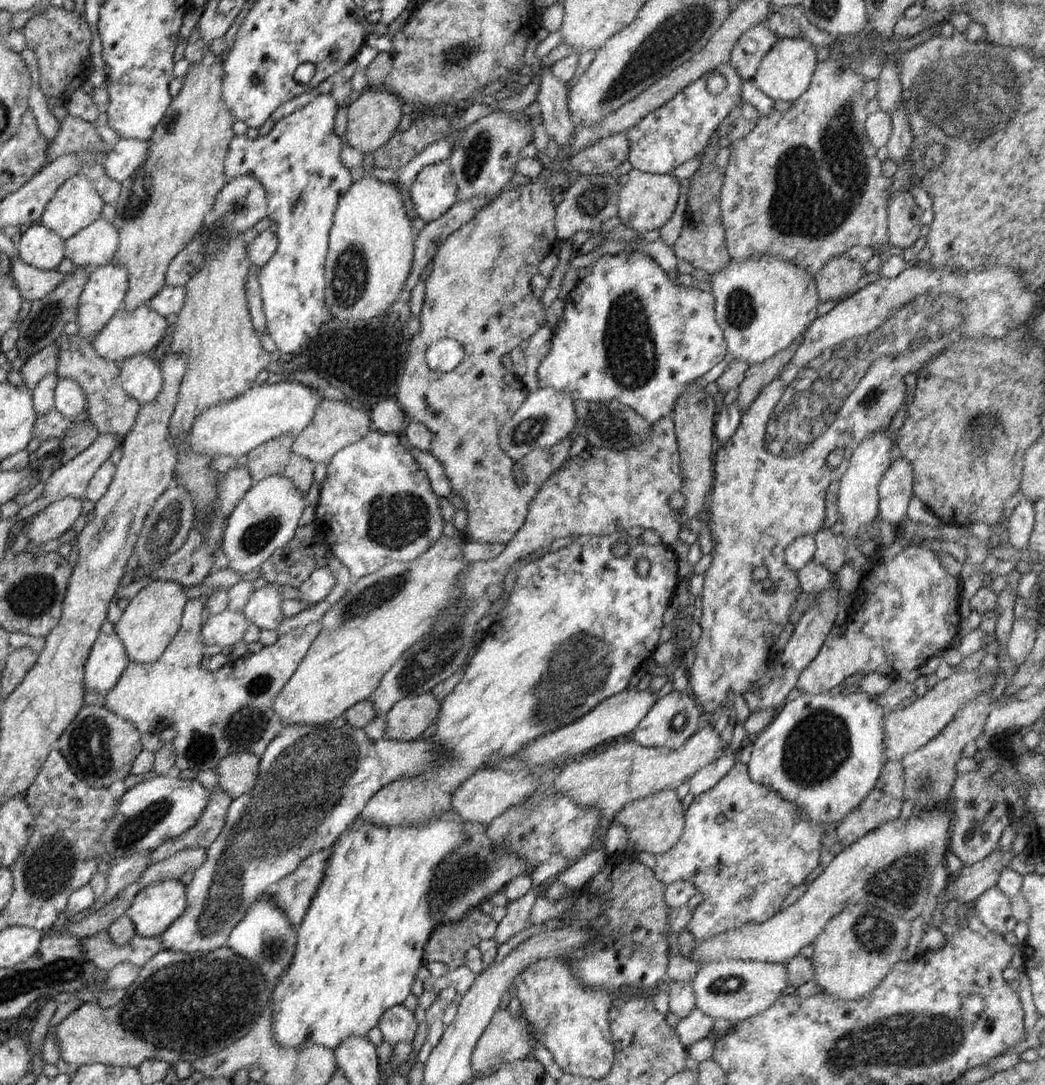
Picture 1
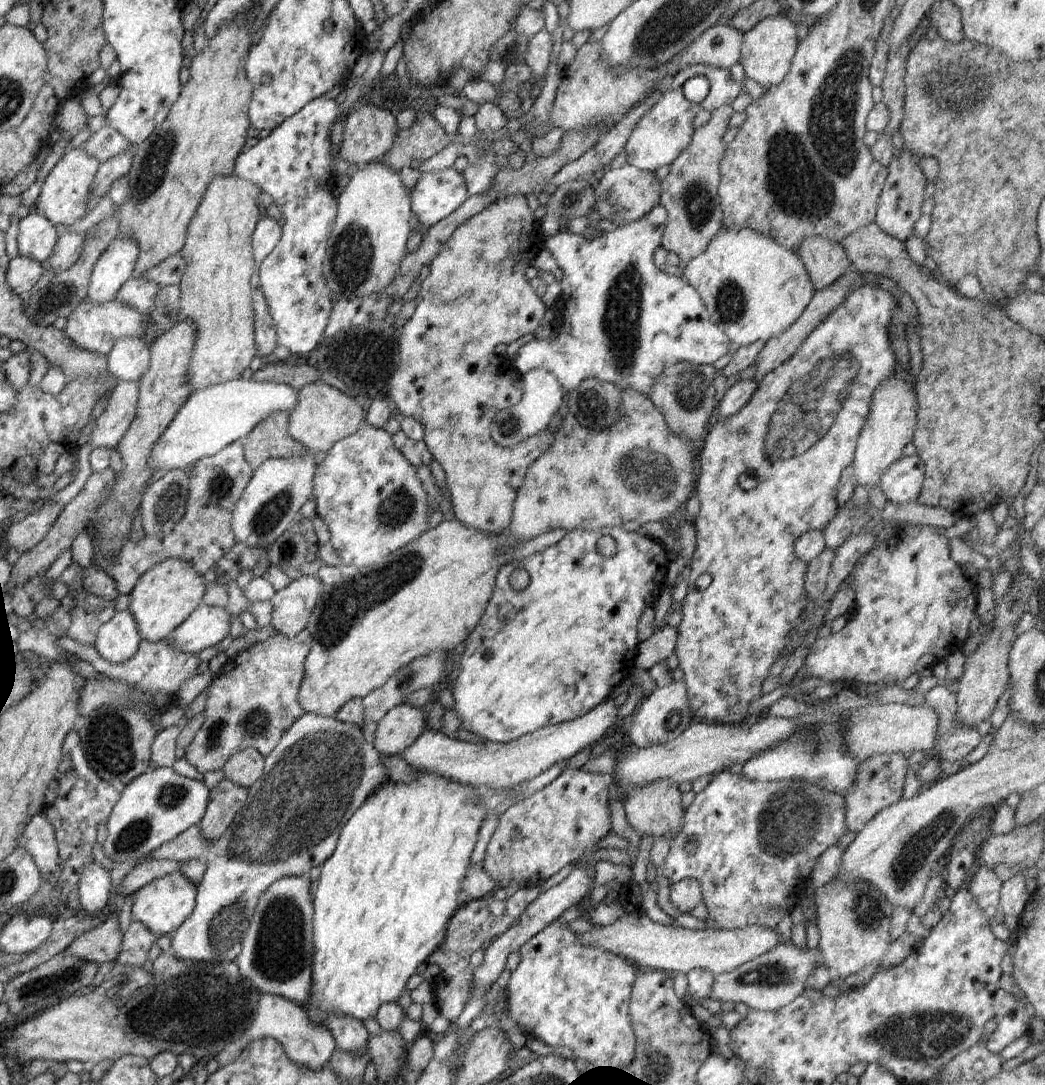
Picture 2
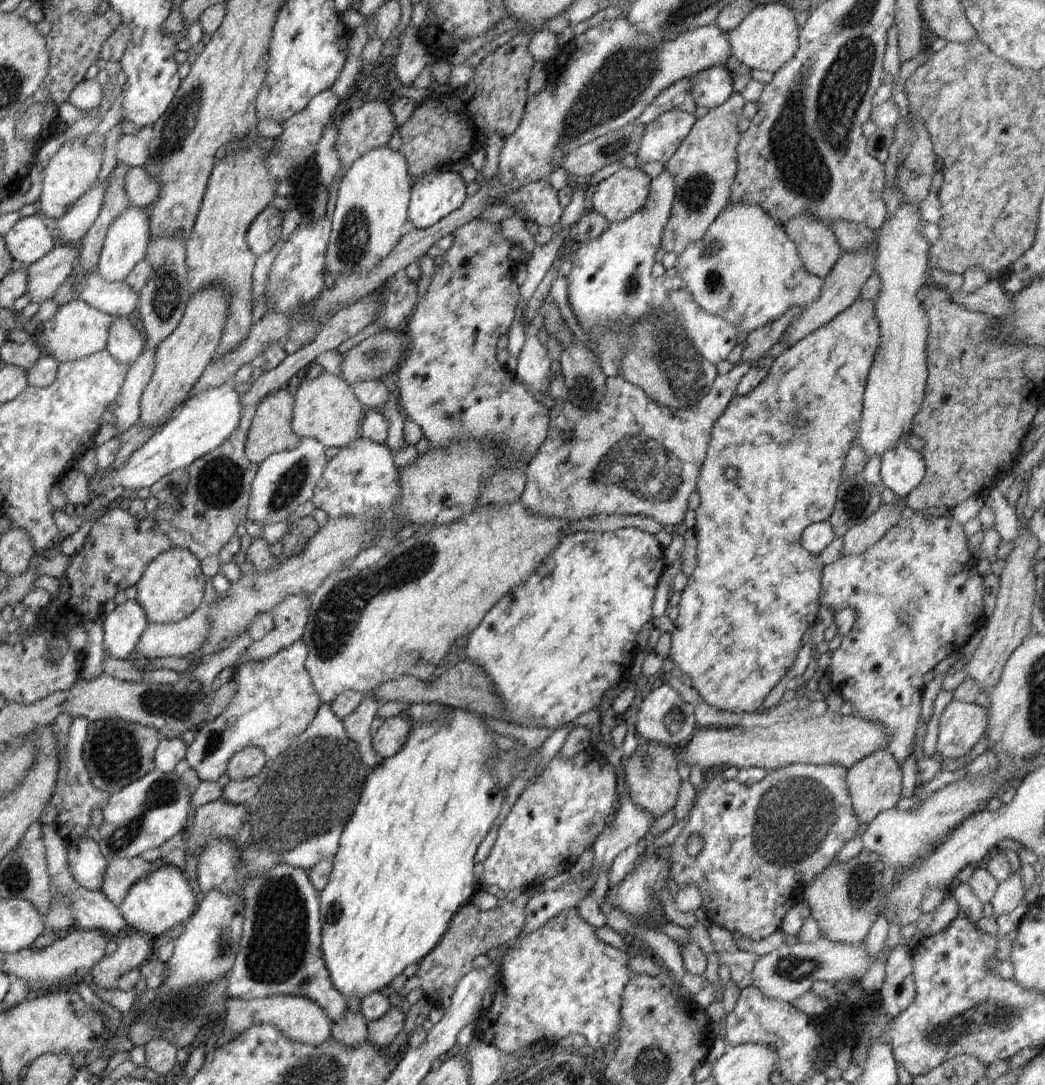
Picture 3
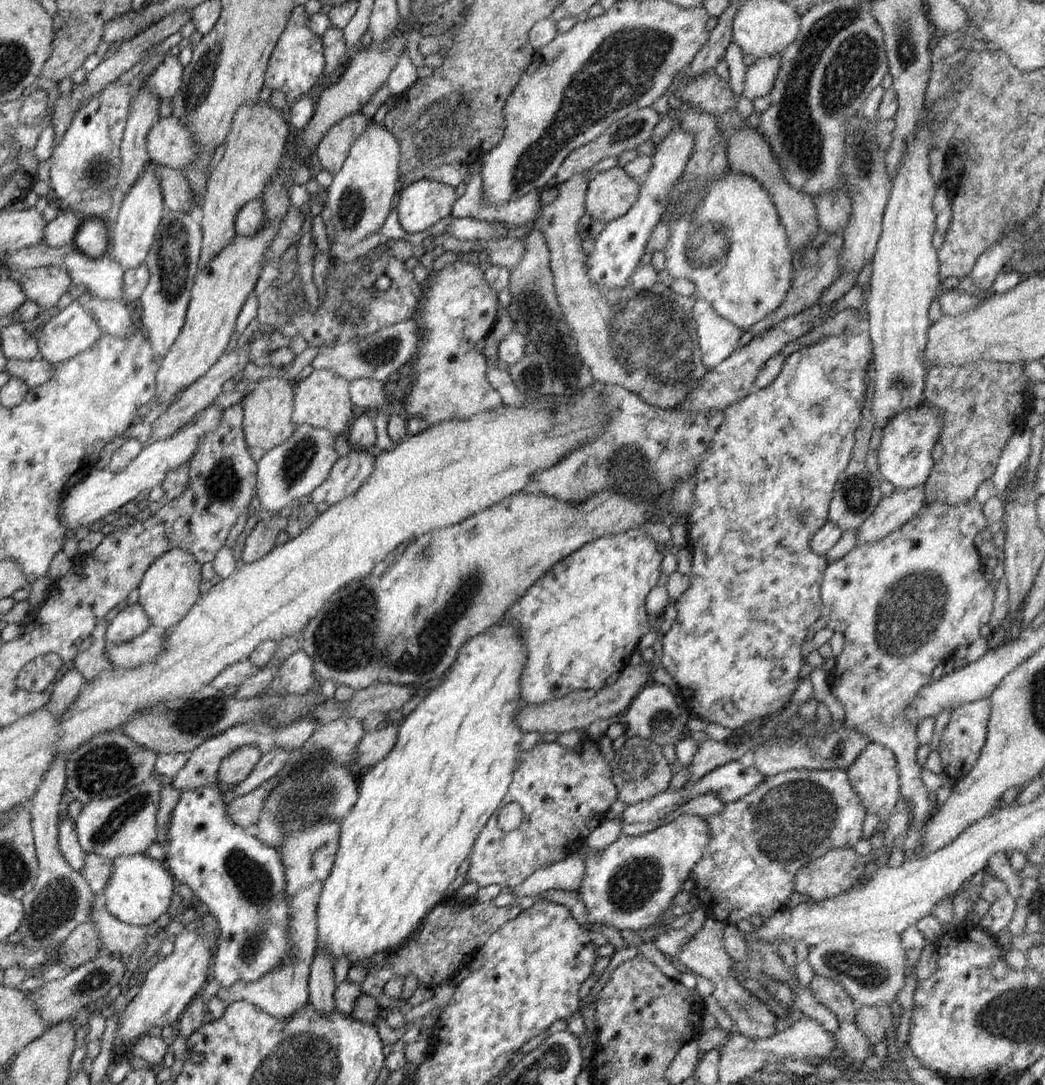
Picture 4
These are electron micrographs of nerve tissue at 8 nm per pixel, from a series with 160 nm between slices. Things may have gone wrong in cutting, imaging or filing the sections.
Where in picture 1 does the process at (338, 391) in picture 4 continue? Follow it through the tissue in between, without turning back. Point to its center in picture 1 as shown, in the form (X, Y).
(335, 425)

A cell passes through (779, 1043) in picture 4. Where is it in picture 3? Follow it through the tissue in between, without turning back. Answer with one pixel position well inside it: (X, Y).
(744, 1072)

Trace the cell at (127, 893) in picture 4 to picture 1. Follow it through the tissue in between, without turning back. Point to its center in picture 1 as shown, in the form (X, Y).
(157, 905)

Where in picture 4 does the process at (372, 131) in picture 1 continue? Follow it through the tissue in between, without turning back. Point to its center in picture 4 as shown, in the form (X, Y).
(333, 151)

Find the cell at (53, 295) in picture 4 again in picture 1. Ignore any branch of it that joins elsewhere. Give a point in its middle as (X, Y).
(95, 246)

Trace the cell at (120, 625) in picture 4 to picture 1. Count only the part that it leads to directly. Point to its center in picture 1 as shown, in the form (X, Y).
(106, 662)

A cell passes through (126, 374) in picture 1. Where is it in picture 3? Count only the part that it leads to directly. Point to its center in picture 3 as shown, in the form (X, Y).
(124, 343)

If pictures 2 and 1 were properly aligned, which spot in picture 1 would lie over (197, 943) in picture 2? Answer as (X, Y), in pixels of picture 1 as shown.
(186, 945)

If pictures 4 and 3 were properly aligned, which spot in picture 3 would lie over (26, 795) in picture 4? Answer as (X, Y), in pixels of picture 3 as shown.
(36, 788)

